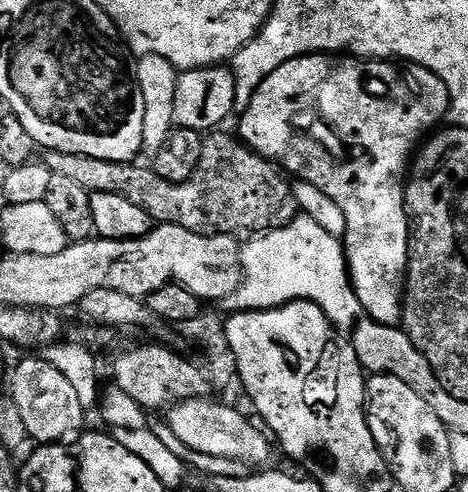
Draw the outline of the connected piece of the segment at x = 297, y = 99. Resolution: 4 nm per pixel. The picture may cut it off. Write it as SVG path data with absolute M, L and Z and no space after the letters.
M328 53L304 54L302 58L292 58L287 60L287 64L275 68L275 72L271 72L271 76L267 76L267 80L263 80L263 84L259 84L251 104L239 114L241 117L239 138L242 142L270 162L280 164L282 167L285 165L294 174L294 179L311 183L315 188L319 188L319 192L331 196L331 200L335 200L335 204L339 204L339 208L343 208L343 216L349 225L347 237L343 242L349 280L353 283L355 296L359 296L362 311L370 319L384 326L397 326L401 322L403 279L409 265L409 218L405 214L405 187L403 183L406 181L411 159L414 157L419 143L430 131L444 123L441 121L446 121L449 112L449 93L443 80L439 80L439 76L435 76L435 72L422 66L409 64L404 67L406 70L400 74L393 65L394 63L389 60L362 60L356 56L330 56Z

